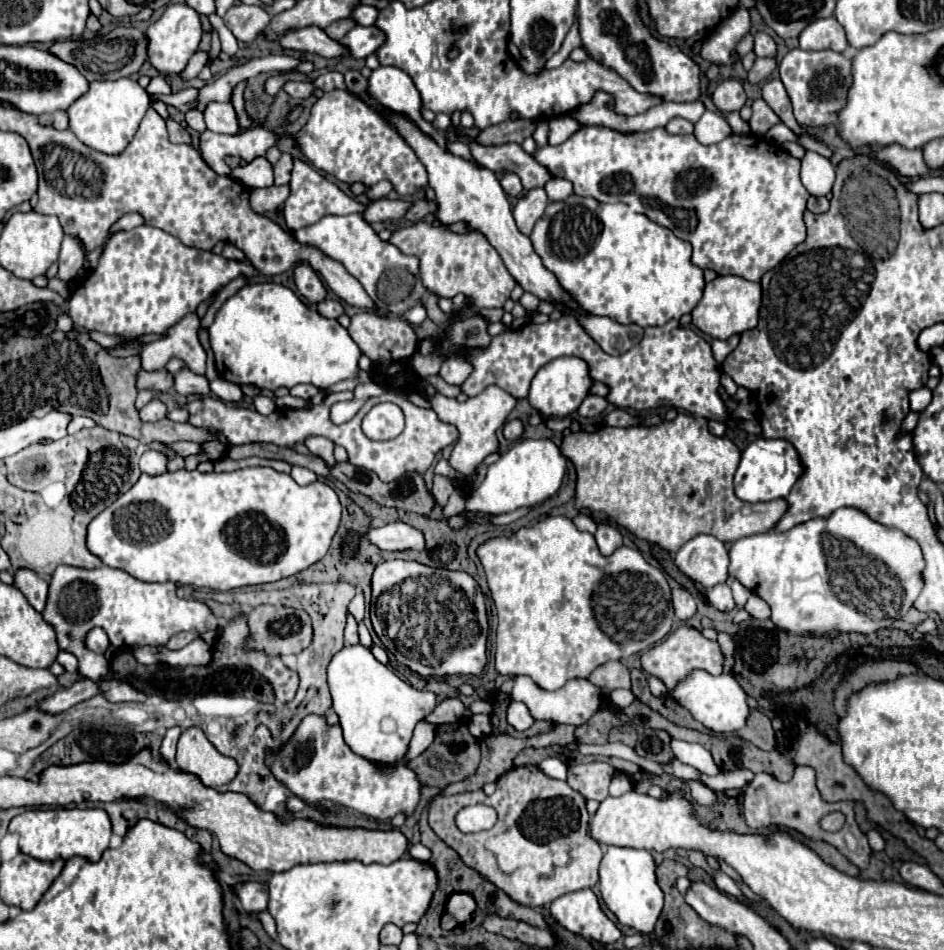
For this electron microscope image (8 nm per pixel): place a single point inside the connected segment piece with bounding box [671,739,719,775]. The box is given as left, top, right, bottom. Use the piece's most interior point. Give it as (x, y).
(692, 753)

